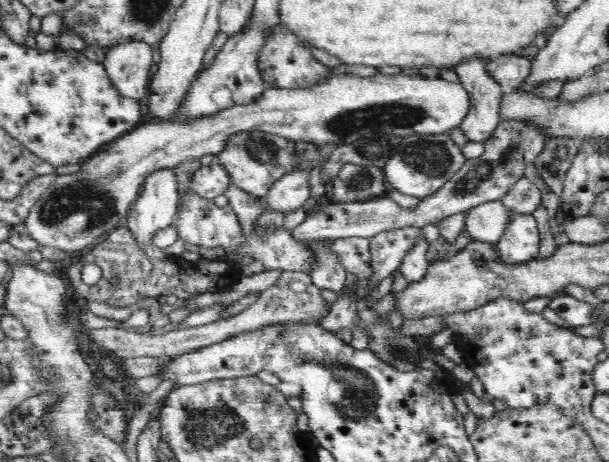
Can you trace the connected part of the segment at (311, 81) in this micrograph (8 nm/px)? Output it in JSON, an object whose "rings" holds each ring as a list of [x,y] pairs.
{"rings":[[[283,24],[270,27],[270,30],[263,34],[259,52],[256,53],[256,66],[267,88],[273,89],[310,88],[321,83],[321,80],[329,79],[334,75],[327,65],[308,50],[302,44],[302,40],[295,38],[295,35],[291,34],[291,30],[287,30],[287,26],[283,26]]]}

